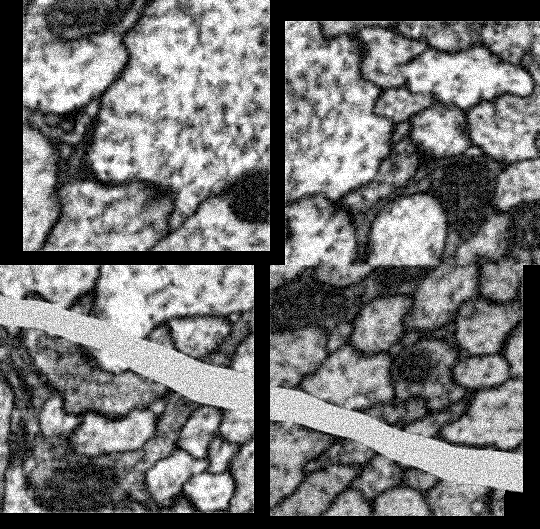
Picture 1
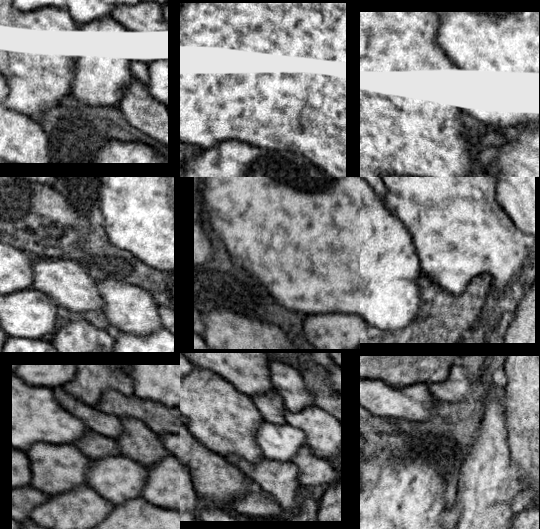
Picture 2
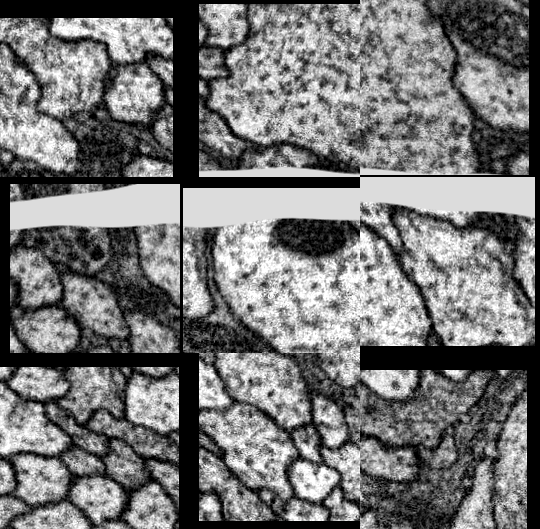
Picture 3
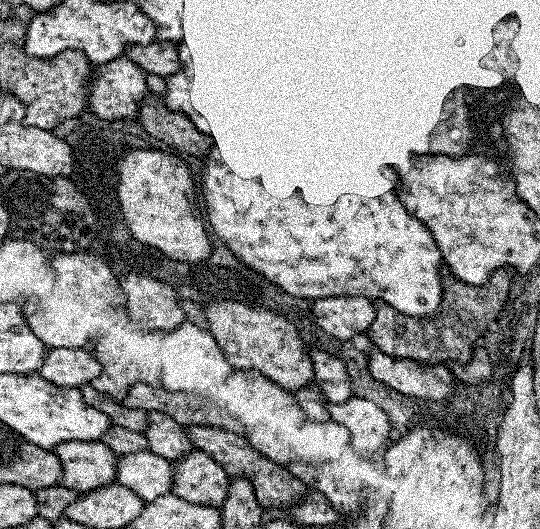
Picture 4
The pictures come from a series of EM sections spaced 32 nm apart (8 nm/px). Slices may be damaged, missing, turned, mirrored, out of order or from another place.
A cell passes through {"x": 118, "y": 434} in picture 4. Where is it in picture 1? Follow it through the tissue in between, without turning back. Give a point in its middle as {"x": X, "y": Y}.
{"x": 421, "y": 479}

